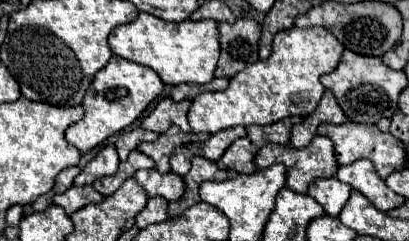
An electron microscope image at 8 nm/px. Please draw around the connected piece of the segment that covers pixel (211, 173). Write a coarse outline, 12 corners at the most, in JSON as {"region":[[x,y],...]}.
{"region":[[195,156],[185,174],[185,194],[169,202],[169,216],[179,216],[199,198],[201,182],[235,178],[215,162]]}

